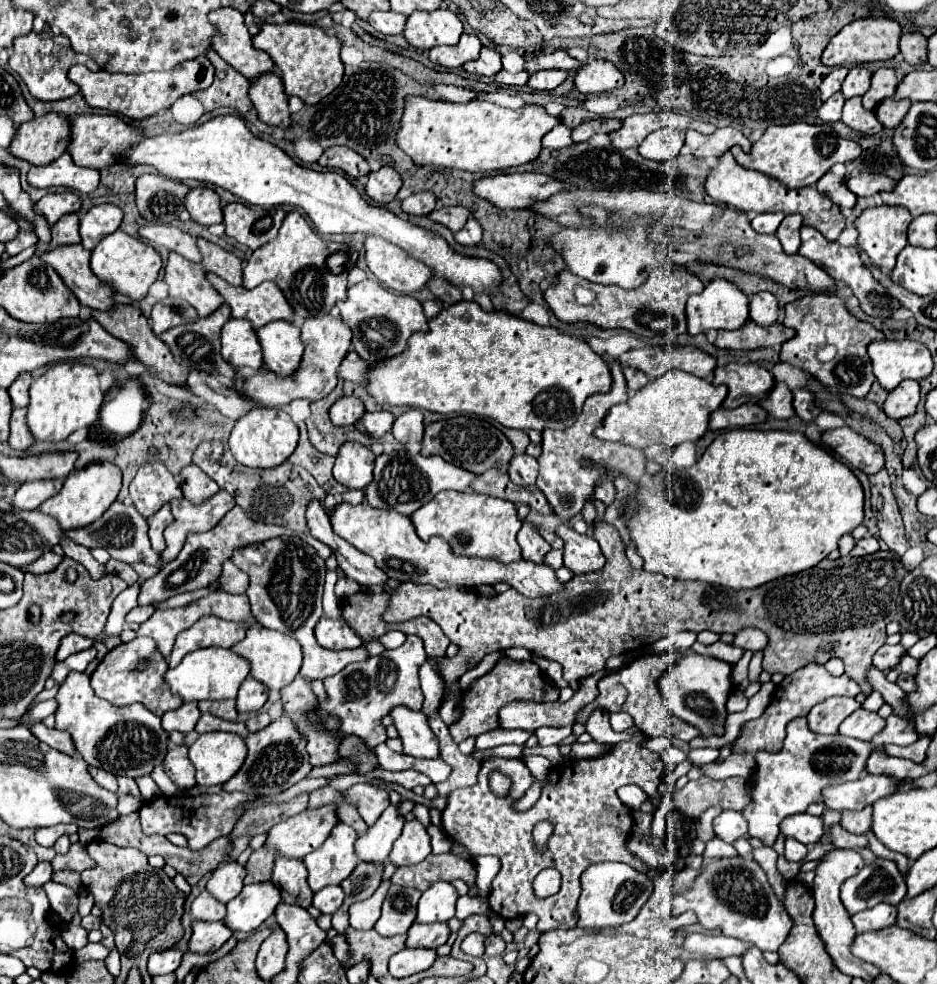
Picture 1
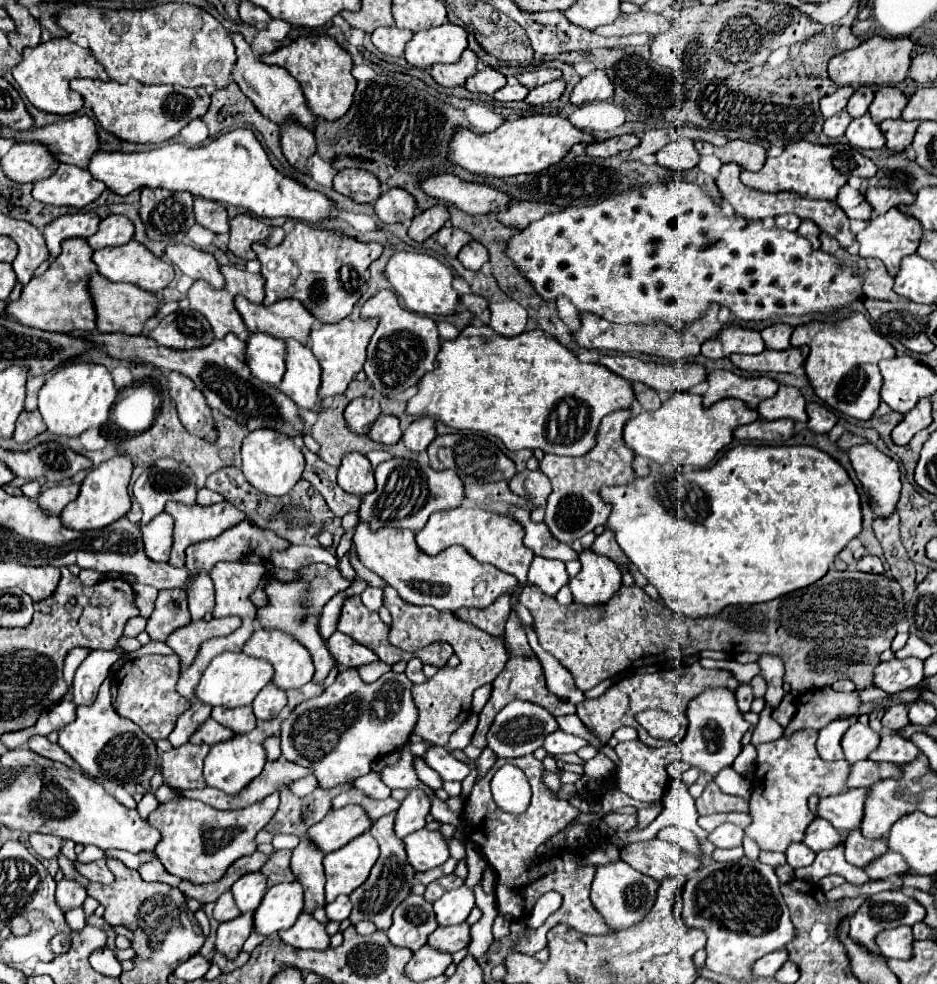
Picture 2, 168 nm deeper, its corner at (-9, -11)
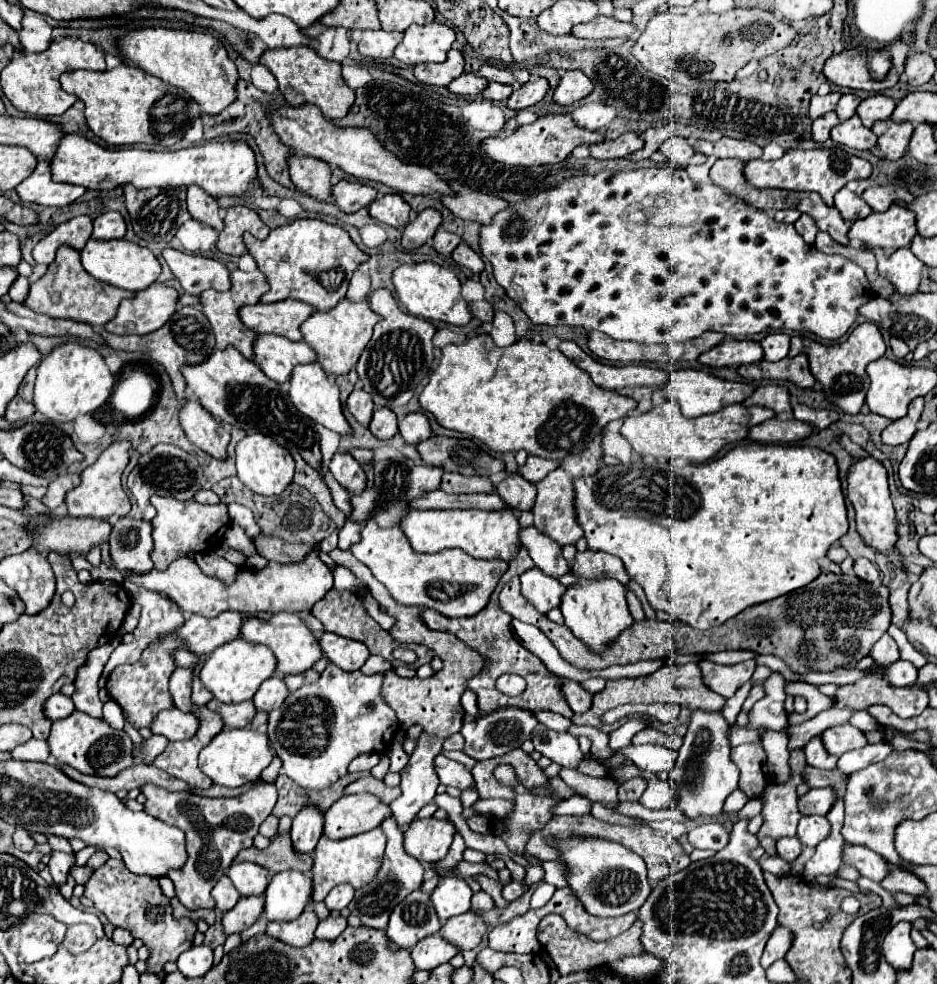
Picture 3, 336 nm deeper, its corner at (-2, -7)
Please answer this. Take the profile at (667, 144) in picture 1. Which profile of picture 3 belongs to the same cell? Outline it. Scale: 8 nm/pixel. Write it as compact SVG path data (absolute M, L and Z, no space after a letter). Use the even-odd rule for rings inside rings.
M677 136L665 140L663 146L661 146L661 152L665 156L673 158L683 168L685 166L691 166L691 164L705 164L707 162L707 156L705 154L699 154L697 150L693 150L693 146L689 144L689 140L677 138Z

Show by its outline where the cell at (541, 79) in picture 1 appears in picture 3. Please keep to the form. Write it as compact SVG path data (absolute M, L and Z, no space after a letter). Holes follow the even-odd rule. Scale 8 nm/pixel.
M533 76L527 84L523 84L519 90L515 90L509 100L507 100L507 108L511 110L525 110L537 102L543 100L543 96L549 90L549 82L545 78Z

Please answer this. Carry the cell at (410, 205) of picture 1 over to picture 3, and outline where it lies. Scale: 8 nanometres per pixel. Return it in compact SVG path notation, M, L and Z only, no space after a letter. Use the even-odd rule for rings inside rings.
M427 208L413 222L409 222L403 230L403 240L401 246L405 250L415 250L421 248L441 226L441 214L435 208Z

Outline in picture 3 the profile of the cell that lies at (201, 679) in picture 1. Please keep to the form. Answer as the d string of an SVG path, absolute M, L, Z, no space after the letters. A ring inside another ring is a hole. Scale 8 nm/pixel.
M237 638L209 654L209 658L201 670L201 682L213 692L213 696L220 702L235 704L251 700L255 696L255 692L259 690L261 682L273 676L275 668L277 668L277 658L273 652L269 652L269 648L247 642L243 638Z

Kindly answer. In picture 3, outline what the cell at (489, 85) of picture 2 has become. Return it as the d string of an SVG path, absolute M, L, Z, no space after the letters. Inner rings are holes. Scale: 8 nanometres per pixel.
M461 74L459 80L453 80L447 90L453 94L461 94L461 96L477 96L483 92L483 88L489 82L477 74Z

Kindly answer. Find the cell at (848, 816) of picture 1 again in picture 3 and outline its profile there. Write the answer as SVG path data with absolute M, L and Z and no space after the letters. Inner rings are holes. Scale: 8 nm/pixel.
M845 844L843 860L845 860L845 864L855 866L861 876L875 880L875 882L881 882L889 874L889 864L869 848Z

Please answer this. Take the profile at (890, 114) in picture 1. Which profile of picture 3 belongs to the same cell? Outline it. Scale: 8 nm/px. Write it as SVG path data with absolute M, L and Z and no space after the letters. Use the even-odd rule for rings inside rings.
M883 120L871 128L877 134L875 152L879 158L899 160L907 152L907 144L913 134L913 126L909 122L893 122Z

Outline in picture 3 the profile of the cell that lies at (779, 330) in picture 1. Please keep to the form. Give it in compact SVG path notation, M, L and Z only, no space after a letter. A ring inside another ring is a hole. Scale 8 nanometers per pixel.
M799 354L795 358L785 358L785 360L781 360L781 364L769 364L767 360L763 360L761 364L741 366L741 368L737 368L737 372L745 380L787 380L799 388L817 386L817 380L809 372L805 354Z

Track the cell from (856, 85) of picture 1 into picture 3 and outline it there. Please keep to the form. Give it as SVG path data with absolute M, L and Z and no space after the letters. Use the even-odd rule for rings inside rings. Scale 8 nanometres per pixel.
M843 94L841 100L839 100L839 104L837 104L837 108L835 108L839 120L841 120L841 122L843 122L843 120L849 120L849 118L855 114L855 108L859 106L859 102L861 102L861 100L859 100L855 94Z

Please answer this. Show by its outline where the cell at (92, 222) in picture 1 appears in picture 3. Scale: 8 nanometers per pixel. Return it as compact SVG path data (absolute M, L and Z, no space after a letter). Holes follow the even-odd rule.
M103 212L93 220L95 240L113 240L125 236L125 220L119 212Z

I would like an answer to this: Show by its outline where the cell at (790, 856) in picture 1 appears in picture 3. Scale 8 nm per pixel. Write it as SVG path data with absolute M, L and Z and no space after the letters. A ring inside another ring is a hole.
M781 838L781 840L777 840L777 854L785 862L793 862L801 854L799 838Z

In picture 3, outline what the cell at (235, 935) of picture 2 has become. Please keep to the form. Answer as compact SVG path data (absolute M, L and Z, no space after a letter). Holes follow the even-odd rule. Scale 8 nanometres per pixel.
M245 896L241 898L235 908L227 910L223 916L223 928L225 934L233 934L233 932L243 932L245 928L249 928L261 914L263 914L263 906L265 906L265 896Z

